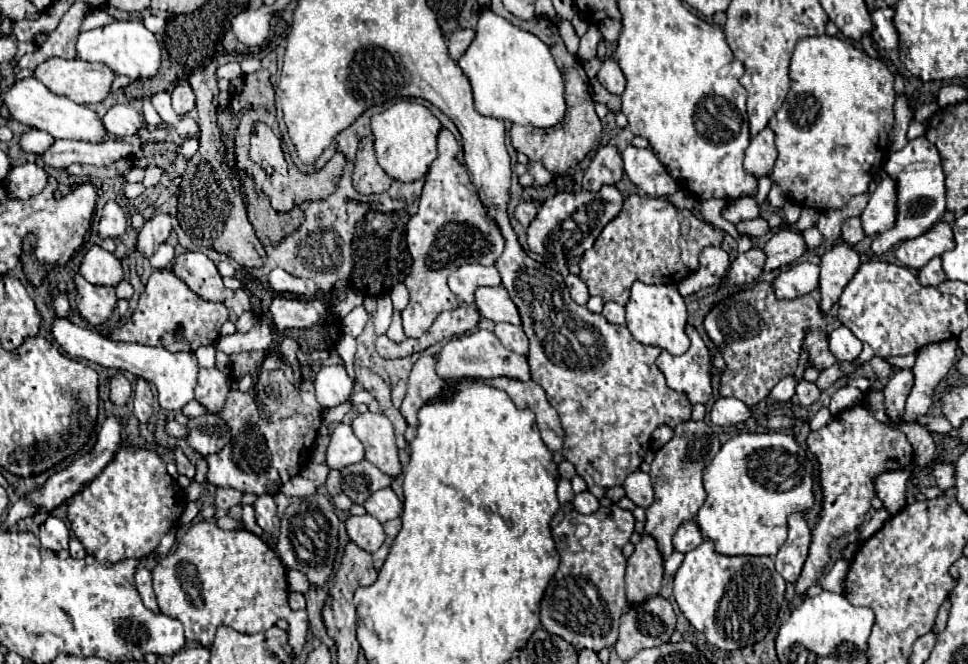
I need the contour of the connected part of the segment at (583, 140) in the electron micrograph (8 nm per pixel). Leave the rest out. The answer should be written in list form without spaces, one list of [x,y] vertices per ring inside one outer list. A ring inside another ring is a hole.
[[[533,17],[531,21],[521,21],[515,19],[515,25],[519,25],[525,31],[531,31],[533,35],[537,35],[543,43],[549,45],[557,67],[563,73],[565,79],[565,97],[567,97],[567,113],[565,113],[565,121],[561,121],[557,127],[549,127],[549,129],[535,129],[535,127],[521,127],[521,125],[513,125],[511,127],[511,143],[517,151],[525,153],[531,161],[539,161],[547,171],[553,173],[565,173],[571,167],[577,167],[587,153],[593,149],[593,145],[597,143],[599,135],[601,135],[601,121],[595,113],[595,103],[589,95],[589,85],[587,85],[587,77],[585,71],[581,67],[581,61],[577,57],[573,57],[567,49],[565,43],[557,31],[557,25],[549,19],[543,17]]]

